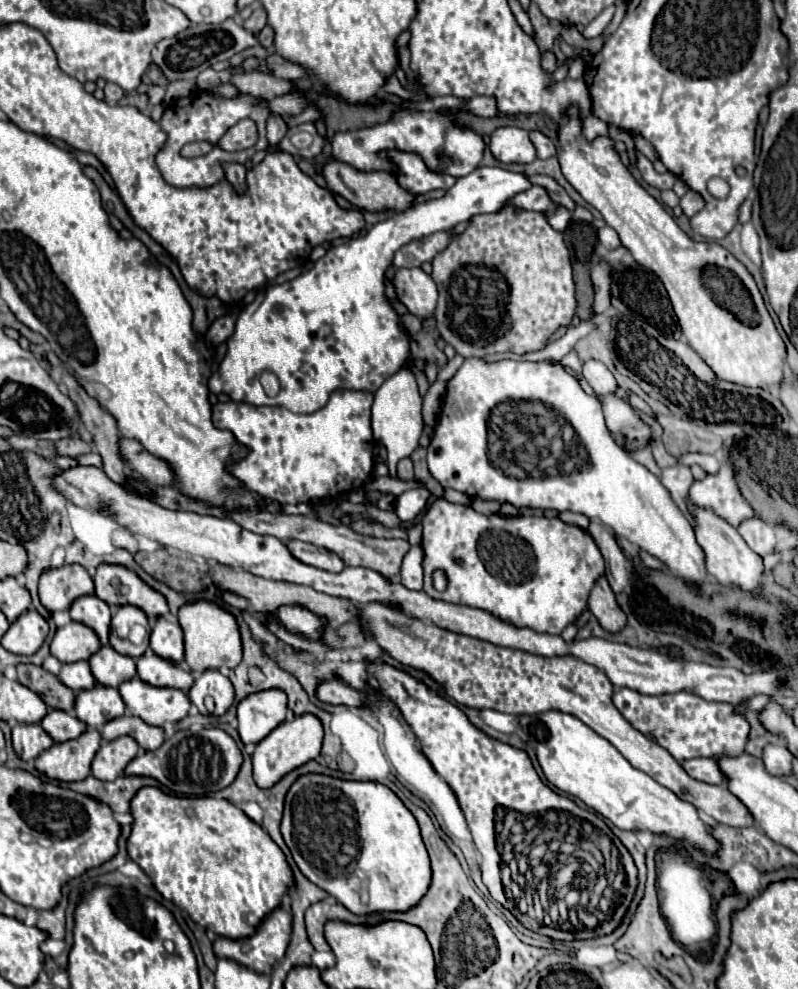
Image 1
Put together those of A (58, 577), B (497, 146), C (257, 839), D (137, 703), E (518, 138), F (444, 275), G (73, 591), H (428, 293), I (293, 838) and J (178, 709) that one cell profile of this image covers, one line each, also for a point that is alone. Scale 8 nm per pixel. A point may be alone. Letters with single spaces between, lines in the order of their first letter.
A G
B E
C
D J
F
H
I

